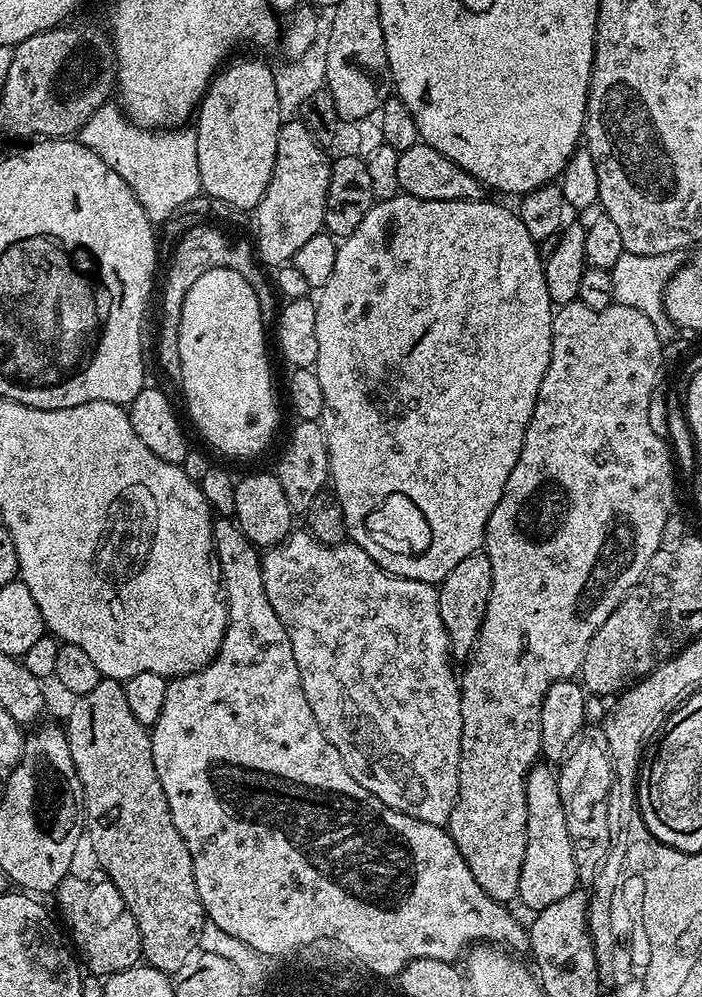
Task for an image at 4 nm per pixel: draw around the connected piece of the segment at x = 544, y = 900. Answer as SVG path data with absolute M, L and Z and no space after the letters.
M537 762L528 771L526 786L526 858L522 858L522 878L518 882L519 903L531 910L554 906L578 887L574 850L566 830L566 810L558 798L558 782L553 765Z

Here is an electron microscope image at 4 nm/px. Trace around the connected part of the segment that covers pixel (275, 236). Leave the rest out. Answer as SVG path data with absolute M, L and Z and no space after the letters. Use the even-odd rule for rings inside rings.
M285 119L280 126L278 154L274 158L274 170L270 174L266 194L254 209L254 252L261 265L275 270L291 262L298 249L324 228L326 190L330 186L331 169L332 160L314 139L303 119Z

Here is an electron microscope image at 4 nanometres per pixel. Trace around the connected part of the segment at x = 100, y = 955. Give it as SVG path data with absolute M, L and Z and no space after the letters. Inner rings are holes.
M103 872L97 876L82 878L77 873L69 875L60 883L56 898L64 908L63 927L72 931L71 943L75 951L88 963L87 971L91 975L107 978L127 968L134 968L142 960L142 942L138 934L138 922L134 922L134 914L124 905L121 892Z

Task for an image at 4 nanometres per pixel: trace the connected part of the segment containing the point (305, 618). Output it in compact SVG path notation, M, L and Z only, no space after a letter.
M293 530L281 544L272 545L260 557L262 580L266 582L266 596L270 598L270 606L274 606L274 614L278 614L282 626L286 626L290 647L294 650L294 662L298 662L298 674L302 678L302 690L306 694L306 702L310 702L310 710L314 710L314 718L318 718L318 726L322 726L334 750L342 754L342 762L346 762L346 770L350 770L354 782L370 790L374 798L386 802L386 806L410 818L444 826L447 825L458 798L462 750L462 702L458 672L457 669L452 669L452 664L454 665L452 644L448 640L448 631L440 613L440 594L437 585L390 574L385 568L380 567L374 556L371 556L366 549L367 547L351 542L323 544L314 539L312 533L307 530L301 532Z

